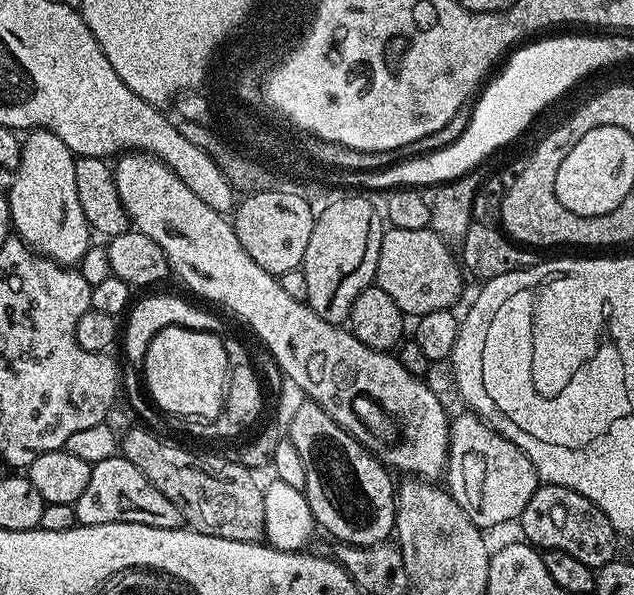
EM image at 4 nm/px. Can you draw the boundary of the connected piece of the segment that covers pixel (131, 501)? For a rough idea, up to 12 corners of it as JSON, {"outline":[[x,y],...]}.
{"outline":[[120,454],[93,465],[78,525],[171,530],[179,506]]}

